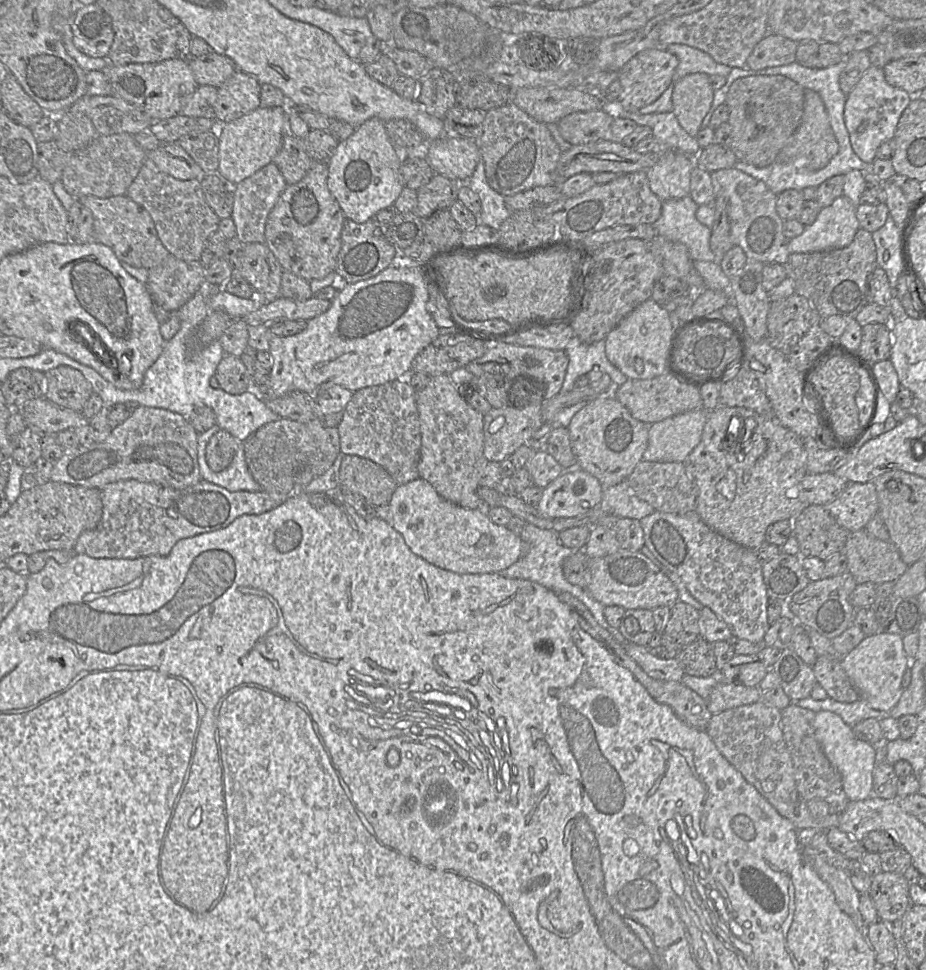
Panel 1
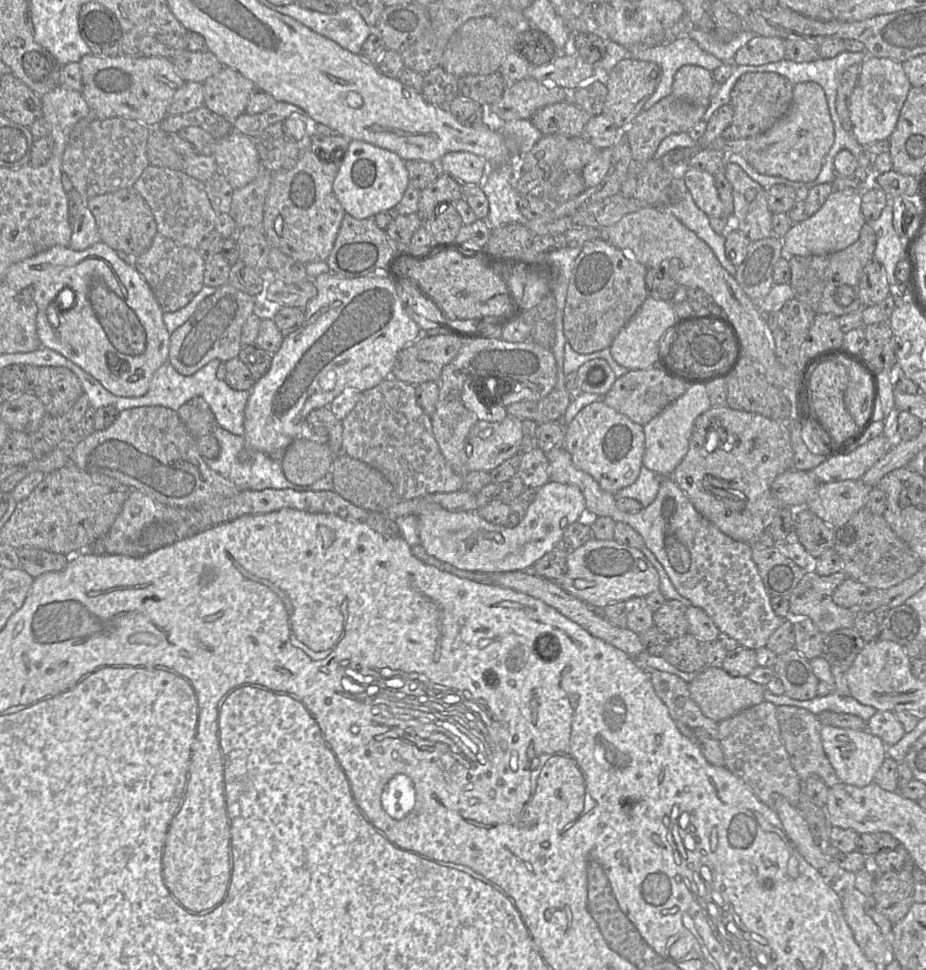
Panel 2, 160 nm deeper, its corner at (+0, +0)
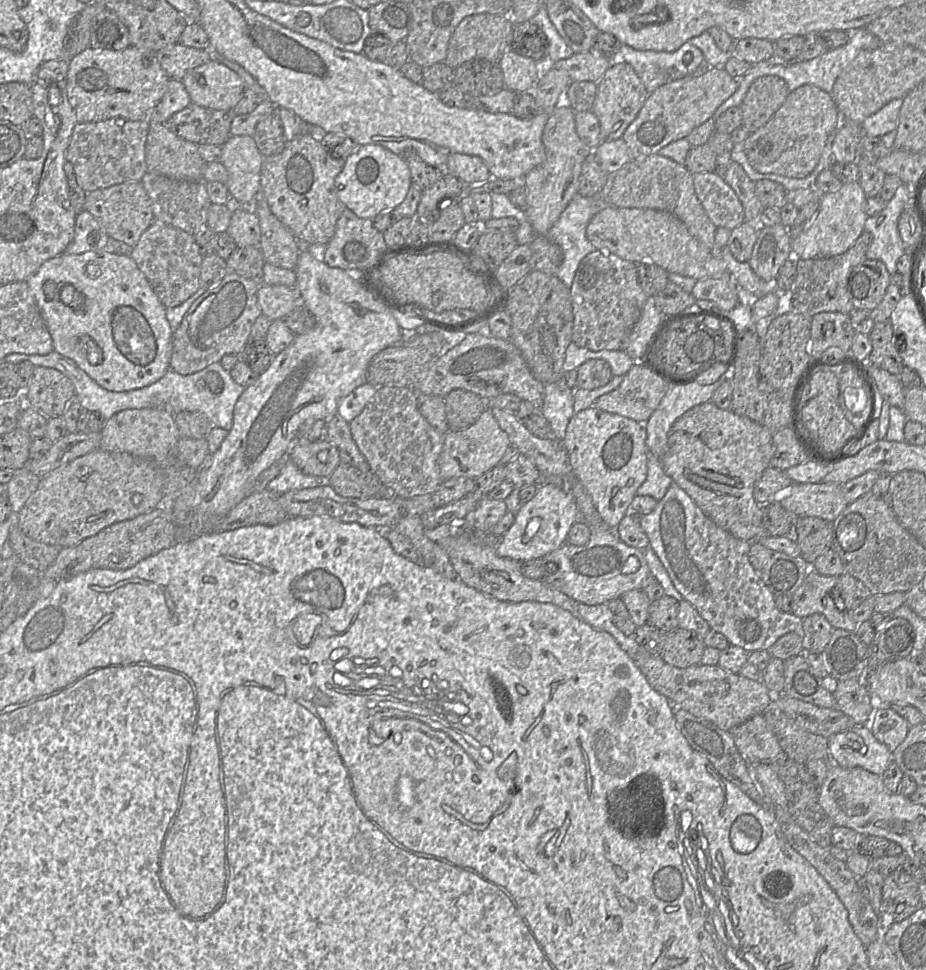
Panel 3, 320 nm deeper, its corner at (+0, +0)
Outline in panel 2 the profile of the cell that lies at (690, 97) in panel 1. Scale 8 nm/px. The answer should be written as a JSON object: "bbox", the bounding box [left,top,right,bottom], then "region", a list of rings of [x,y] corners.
{"bbox":[672,65,715,107],"region":[[[684,65],[675,74],[672,94],[692,104],[708,107],[715,85],[709,70],[698,65]]]}

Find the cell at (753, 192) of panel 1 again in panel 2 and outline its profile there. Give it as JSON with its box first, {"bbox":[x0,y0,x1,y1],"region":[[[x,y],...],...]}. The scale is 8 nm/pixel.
{"bbox":[724,162,773,241],"region":[[[726,162],[724,171],[727,180],[732,186],[734,210],[731,216],[731,227],[740,230],[750,241],[773,236],[773,213],[768,208],[766,189],[752,180],[736,163]]]}

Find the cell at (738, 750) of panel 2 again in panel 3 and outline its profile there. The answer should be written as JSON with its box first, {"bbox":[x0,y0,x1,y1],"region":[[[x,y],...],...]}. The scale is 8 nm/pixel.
{"bbox":[729,713,784,770],"region":[[[762,713],[754,715],[729,732],[748,770],[752,764],[775,763],[784,754]]]}

